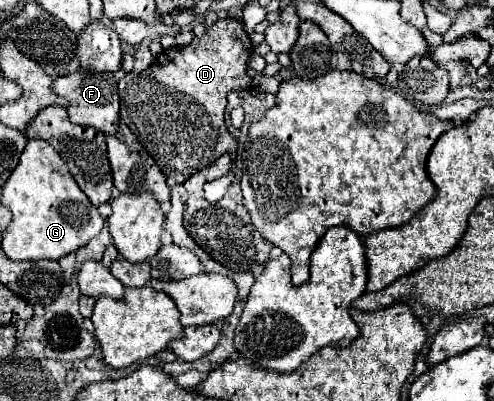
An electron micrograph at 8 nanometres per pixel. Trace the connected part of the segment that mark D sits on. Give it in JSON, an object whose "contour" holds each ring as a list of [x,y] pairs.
{"contour":[[[225,18],[207,28],[201,38],[193,38],[191,44],[163,50],[147,70],[127,72],[119,78],[117,86],[121,98],[121,120],[131,128],[151,158],[161,166],[161,172],[167,178],[173,178],[177,184],[183,184],[191,174],[207,168],[227,152],[235,156],[237,142],[225,128],[223,112],[227,94],[231,90],[245,90],[252,86],[252,78],[247,76],[247,62],[251,56],[249,52],[253,52],[253,46],[247,32],[243,30],[243,22]]]}

